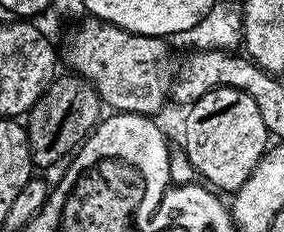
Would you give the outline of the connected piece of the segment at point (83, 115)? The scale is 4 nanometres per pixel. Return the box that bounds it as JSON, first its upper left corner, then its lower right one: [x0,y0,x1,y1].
[25,74,101,168]

